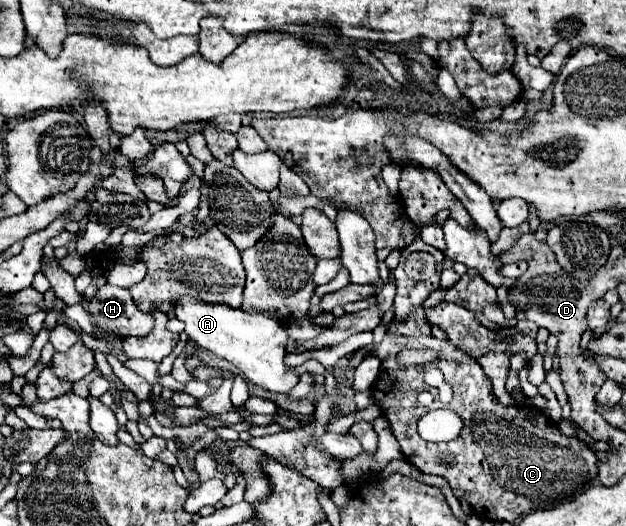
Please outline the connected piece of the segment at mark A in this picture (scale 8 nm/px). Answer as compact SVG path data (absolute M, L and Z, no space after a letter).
M183 296L175 304L175 316L185 324L187 336L201 348L225 358L251 382L271 392L287 394L297 382L299 376L289 372L289 366L283 364L287 334L281 324L273 318L261 314L247 314L243 310L233 310L225 304L209 304L191 296Z

